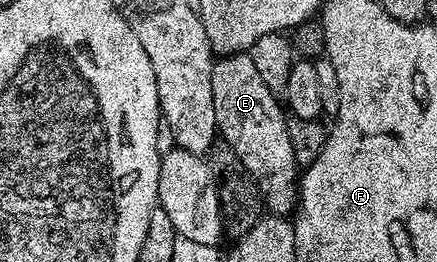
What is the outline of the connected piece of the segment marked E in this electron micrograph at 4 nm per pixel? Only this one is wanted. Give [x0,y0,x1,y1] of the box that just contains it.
[211,53,301,216]

